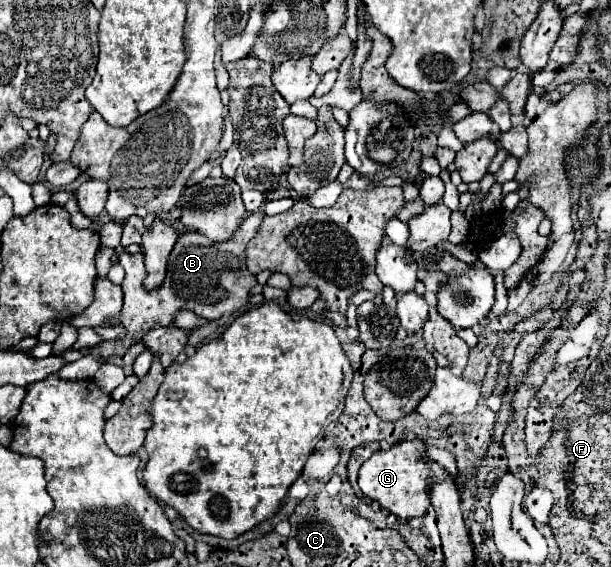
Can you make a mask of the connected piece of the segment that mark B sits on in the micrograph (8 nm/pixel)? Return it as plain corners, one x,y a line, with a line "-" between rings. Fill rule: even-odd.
260,209
256,213
250,213
242,227
238,229
238,235
234,235
230,241
224,243
212,243
206,241
200,233
184,233
180,235
178,243
172,249
170,261
168,261
168,273
166,281
162,283
162,289
156,289
154,293
144,293
142,281
144,281
144,257
142,253
122,253
120,265
126,271
126,277
122,281
124,289
124,305
122,305
122,325
128,329
122,341
112,343
100,343
94,347
82,349
84,353
100,355
102,359
108,359
110,355
124,355
130,345
142,339
142,335
154,327
166,327
174,321
174,313
178,309
190,309
198,317
204,319
218,319
224,315
230,315
238,309
242,309
248,303
248,293
256,285
256,275
252,275
246,267
246,247
250,239
258,233
266,213

